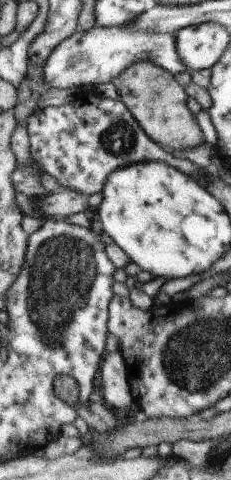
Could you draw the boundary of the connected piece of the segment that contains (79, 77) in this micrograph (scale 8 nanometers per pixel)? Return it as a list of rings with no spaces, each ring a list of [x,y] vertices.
[[[96,25],[88,31],[77,31],[57,45],[45,63],[43,76],[45,82],[54,89],[94,87],[108,81],[115,83],[121,71],[140,60],[150,61],[174,76],[186,72],[186,65],[182,65],[182,59],[178,55],[176,35],[134,32],[119,27],[105,28]]]

